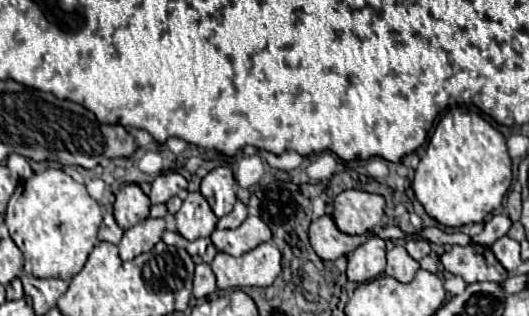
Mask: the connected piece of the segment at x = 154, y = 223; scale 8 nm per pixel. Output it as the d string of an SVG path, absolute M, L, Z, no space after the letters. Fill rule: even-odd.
M147 218L137 226L125 230L123 240L119 242L119 256L123 260L133 260L135 256L149 252L163 236L165 220L163 218Z

